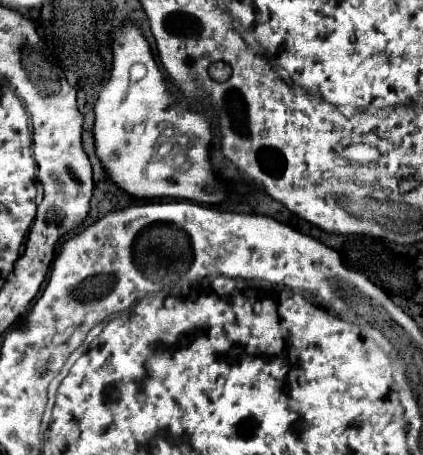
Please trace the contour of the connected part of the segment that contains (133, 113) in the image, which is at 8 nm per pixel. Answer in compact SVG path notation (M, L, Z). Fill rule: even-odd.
M135 23L117 25L115 35L117 37L111 47L113 49L111 77L93 105L95 149L109 177L123 191L135 197L177 197L197 203L221 203L225 199L225 191L221 185L217 187L217 179L209 163L211 123L201 113L189 111L185 105L183 109L169 109L177 103L177 99L169 93L165 85L165 77L157 69L157 63L151 55L149 43ZM207 187L217 187L217 189L213 193L207 193Z

